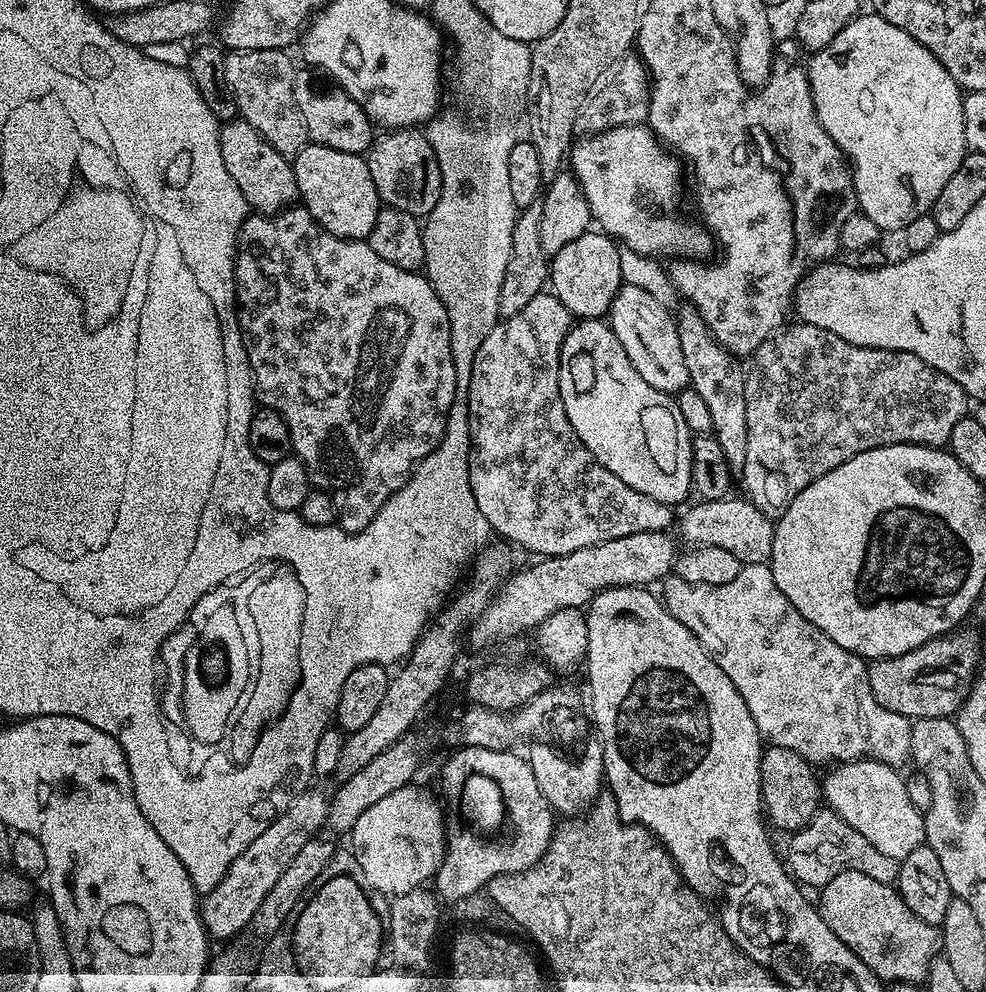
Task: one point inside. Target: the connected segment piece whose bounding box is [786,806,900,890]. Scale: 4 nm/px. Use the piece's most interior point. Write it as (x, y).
(827, 846)

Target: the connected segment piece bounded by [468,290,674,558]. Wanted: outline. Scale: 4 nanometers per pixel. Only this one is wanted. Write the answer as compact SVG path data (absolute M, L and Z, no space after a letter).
M545 290L539 292L532 301L522 310L518 310L518 314L503 317L494 326L494 330L490 330L490 334L486 338L486 342L482 342L482 346L478 346L478 354L474 354L474 366L470 374L470 390L468 391L468 429L470 430L470 438L472 439L472 449L468 455L468 469L470 470L470 490L474 490L474 502L478 502L478 510L482 510L482 518L486 518L489 529L493 533L496 532L500 536L505 536L512 544L517 544L520 548L525 548L528 552L537 552L535 555L540 558L550 556L565 556L574 550L582 550L594 546L598 542L610 542L614 538L626 538L626 534L642 534L643 532L663 532L673 527L674 516L672 520L673 509L669 505L662 502L654 502L654 498L646 498L646 494L638 494L638 490L630 490L630 486L626 486L626 482L622 482L622 478L614 478L614 474L610 474L610 470L606 470L606 466L602 466L602 462L598 462L594 458L594 454L590 454L590 450L586 450L586 446L582 442L582 438L578 438L578 434L574 434L574 426L570 426L570 418L566 418L566 410L562 406L562 398L560 397L560 355L562 354L562 346L566 334L572 329L574 317L572 313L566 310L566 306L562 306L562 302L551 291Z

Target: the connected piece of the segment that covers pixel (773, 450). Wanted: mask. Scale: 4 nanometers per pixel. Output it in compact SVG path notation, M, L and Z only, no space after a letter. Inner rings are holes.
M796 322L793 328L788 326L769 336L762 347L751 357L750 363L752 363L752 372L750 368L744 381L746 386L746 462L742 475L744 475L744 488L748 491L745 492L747 499L751 500L754 506L758 506L762 514L773 518L779 518L790 506L790 502L794 502L794 498L798 498L798 494L802 494L802 490L810 486L810 482L822 478L822 474L834 470L834 466L842 466L842 462L854 458L854 454L862 454L866 450L874 450L878 446L887 444L924 444L928 448L944 448L950 438L950 430L954 430L954 426L958 426L960 419L969 415L970 412L968 408L970 398L964 393L962 386L958 386L954 378L934 370L934 366L926 366L922 358L914 358L914 354L909 352L859 348L838 338L838 334L830 334L830 330L810 326L803 322Z

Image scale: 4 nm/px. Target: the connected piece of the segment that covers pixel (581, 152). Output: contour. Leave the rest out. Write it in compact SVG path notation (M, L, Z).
M631 124L585 135L573 143L571 160L570 171L586 194L593 221L623 247L657 258L663 257L663 252L668 258L708 258L704 256L714 252L713 237L706 234L699 223L687 224L682 217L676 216L676 207L680 204L682 164L667 147L661 145L651 128L644 124Z

